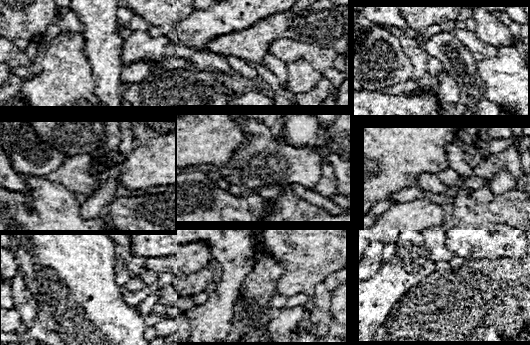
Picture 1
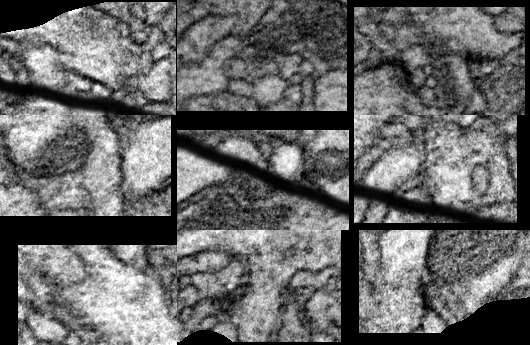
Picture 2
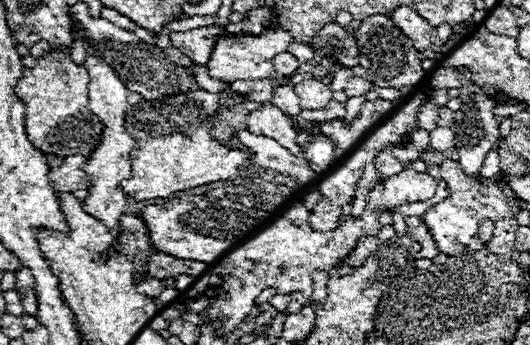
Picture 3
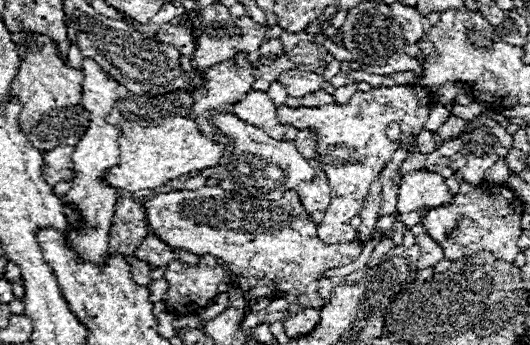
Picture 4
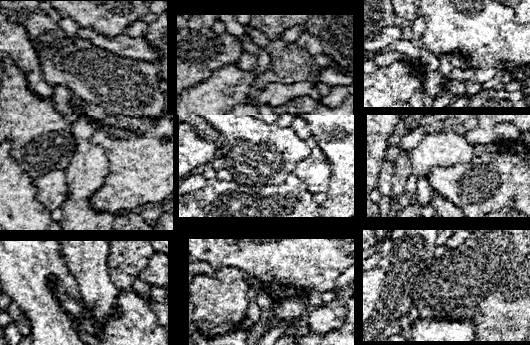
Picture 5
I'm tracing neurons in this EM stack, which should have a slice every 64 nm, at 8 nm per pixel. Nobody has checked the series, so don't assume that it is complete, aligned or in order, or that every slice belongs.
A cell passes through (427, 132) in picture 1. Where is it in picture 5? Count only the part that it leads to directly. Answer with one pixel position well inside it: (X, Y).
(347, 116)

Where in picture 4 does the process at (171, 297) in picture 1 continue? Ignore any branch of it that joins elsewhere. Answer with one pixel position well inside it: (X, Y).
(159, 289)

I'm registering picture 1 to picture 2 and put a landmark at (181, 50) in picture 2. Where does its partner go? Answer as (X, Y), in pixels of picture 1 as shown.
(226, 12)

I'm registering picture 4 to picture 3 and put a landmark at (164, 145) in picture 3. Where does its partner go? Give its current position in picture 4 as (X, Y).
(154, 135)

